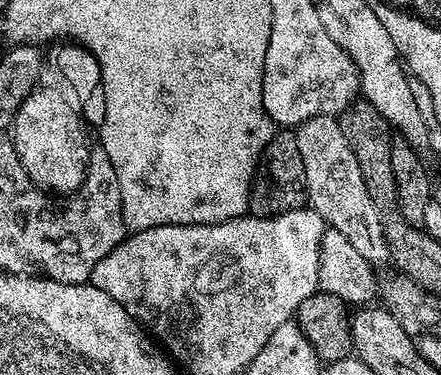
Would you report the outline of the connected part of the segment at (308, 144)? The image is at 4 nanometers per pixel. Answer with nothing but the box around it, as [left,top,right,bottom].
[296,116,390,268]

